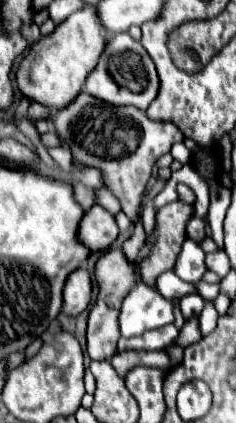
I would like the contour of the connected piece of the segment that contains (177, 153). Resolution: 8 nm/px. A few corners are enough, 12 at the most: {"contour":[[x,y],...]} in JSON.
{"contour":[[183,142],[171,148],[174,160],[183,165],[191,161],[191,152]]}

